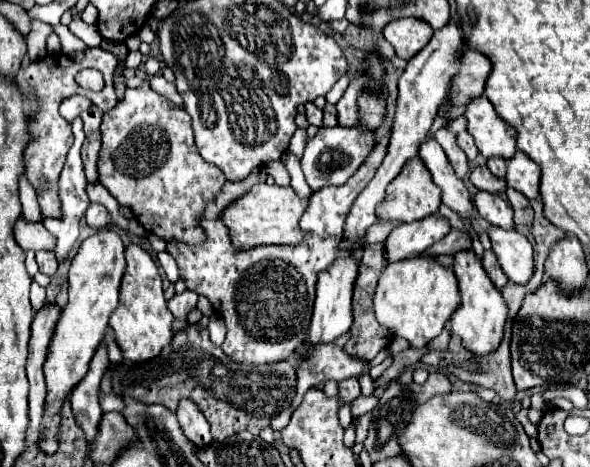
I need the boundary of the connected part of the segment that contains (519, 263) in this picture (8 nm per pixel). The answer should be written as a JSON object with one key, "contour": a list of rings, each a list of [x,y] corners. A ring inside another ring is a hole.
{"contour":[[[490,227],[488,235],[498,263],[508,279],[516,285],[526,285],[534,273],[532,245],[528,239],[518,231],[504,231],[496,227]]]}

